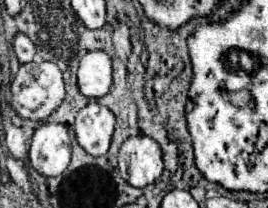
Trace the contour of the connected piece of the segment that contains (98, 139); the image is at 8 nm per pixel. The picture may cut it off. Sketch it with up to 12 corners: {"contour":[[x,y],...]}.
{"contour":[[88,103],[76,115],[78,145],[94,157],[110,147],[116,119]]}

